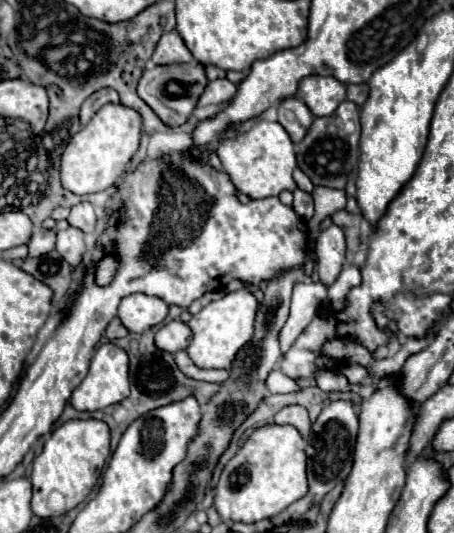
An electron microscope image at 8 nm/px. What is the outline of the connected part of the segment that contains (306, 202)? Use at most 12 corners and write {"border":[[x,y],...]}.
{"border":[[294,190],[292,208],[304,222],[314,216],[312,194]]}

